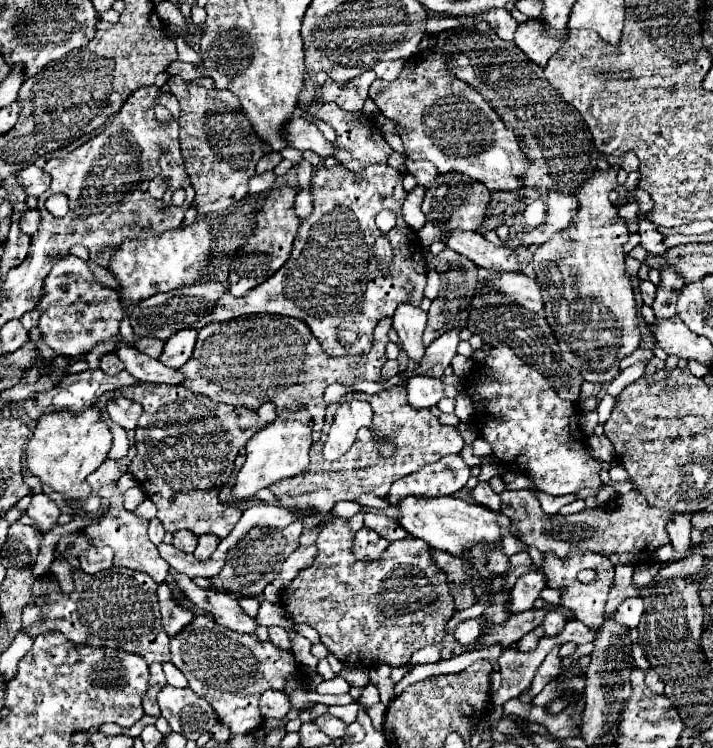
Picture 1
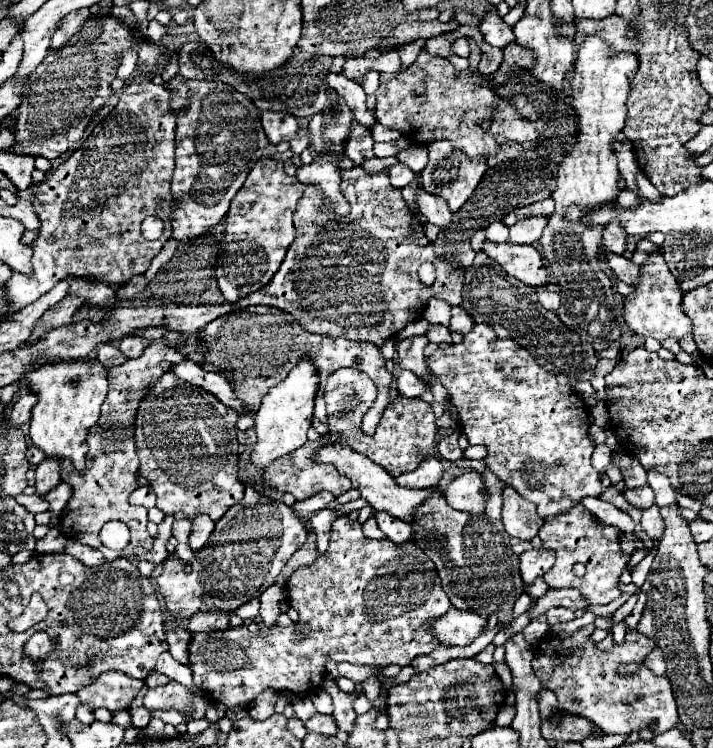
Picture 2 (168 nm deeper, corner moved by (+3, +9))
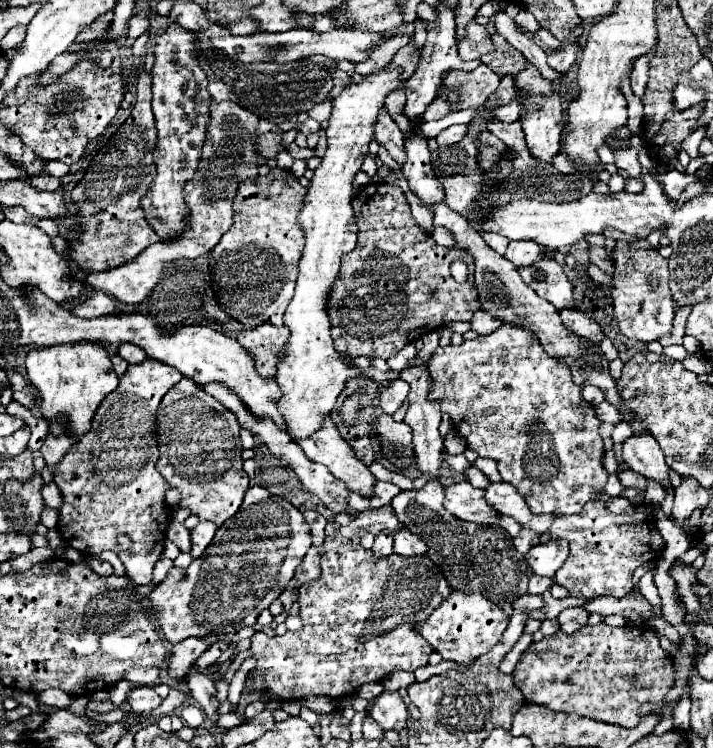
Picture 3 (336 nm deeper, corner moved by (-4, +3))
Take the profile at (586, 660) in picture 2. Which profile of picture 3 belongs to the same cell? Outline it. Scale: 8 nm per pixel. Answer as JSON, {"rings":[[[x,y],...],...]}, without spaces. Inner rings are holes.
{"rings":[[[606,623],[598,625],[584,625],[572,635],[566,635],[562,631],[542,639],[534,641],[524,655],[520,657],[514,673],[512,673],[514,685],[524,693],[526,703],[536,703],[550,707],[552,711],[562,713],[576,713],[588,719],[620,725],[620,727],[636,727],[640,717],[664,709],[664,717],[670,717],[672,711],[664,705],[664,695],[674,685],[674,669],[672,669],[672,657],[662,651],[658,637],[654,629],[646,623],[638,625],[624,625],[624,627],[610,627]]]}

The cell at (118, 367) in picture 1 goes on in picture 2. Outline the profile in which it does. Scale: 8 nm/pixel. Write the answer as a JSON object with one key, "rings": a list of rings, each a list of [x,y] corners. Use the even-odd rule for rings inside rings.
{"rings":[[[111,343],[101,345],[95,355],[97,355],[97,361],[103,363],[103,367],[107,367],[107,369],[117,367],[117,365],[123,365],[127,361],[127,357],[115,345],[111,345]]]}

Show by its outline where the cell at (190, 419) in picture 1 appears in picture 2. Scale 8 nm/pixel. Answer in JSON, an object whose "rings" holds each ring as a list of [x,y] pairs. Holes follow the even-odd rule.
{"rings":[[[163,373],[157,385],[149,387],[147,395],[139,403],[133,429],[137,455],[141,459],[139,471],[155,491],[157,507],[163,513],[173,515],[181,511],[187,519],[209,515],[213,521],[219,521],[229,507],[237,505],[243,499],[245,487],[237,475],[237,419],[239,413],[219,403],[215,395],[177,379],[173,373]]]}

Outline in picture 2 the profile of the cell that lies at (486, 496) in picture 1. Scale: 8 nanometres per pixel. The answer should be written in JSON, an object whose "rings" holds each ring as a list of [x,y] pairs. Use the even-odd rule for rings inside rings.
{"rings":[[[467,471],[449,483],[449,487],[445,489],[445,499],[453,509],[469,513],[485,513],[489,493],[481,473]]]}

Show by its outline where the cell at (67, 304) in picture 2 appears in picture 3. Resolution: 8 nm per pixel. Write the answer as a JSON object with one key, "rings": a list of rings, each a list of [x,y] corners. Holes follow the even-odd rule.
{"rings":[[[96,291],[94,297],[86,299],[80,307],[74,309],[74,315],[78,317],[104,317],[104,315],[118,315],[120,309],[112,297],[108,297],[102,291]]]}

